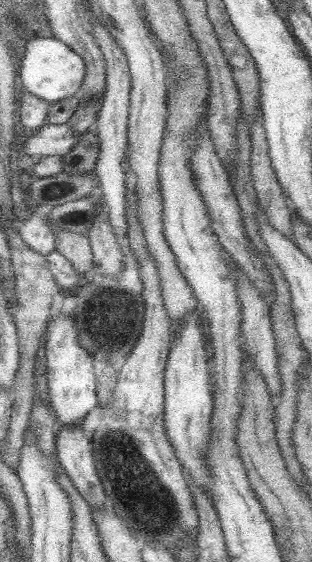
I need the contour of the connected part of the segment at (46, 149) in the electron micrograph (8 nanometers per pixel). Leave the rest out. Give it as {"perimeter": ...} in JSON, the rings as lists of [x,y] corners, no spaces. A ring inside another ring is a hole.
{"perimeter":[[[44,123],[34,133],[26,133],[26,141],[21,144],[24,154],[33,158],[66,155],[70,148],[78,141],[78,134],[74,134],[68,123]]]}

